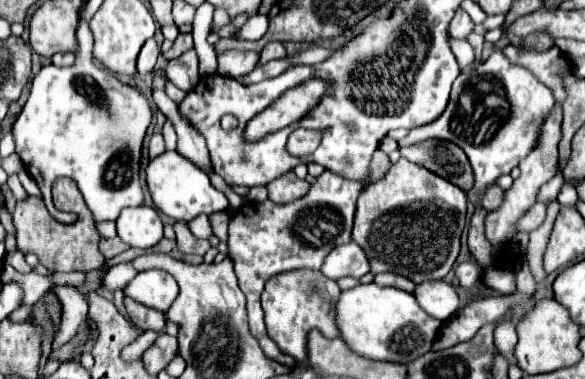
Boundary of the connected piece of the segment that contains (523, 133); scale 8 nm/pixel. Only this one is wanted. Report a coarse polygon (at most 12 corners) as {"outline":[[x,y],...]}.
{"outline":[[497,49],[461,73],[429,137],[469,157],[475,207],[537,147],[557,101]]}

